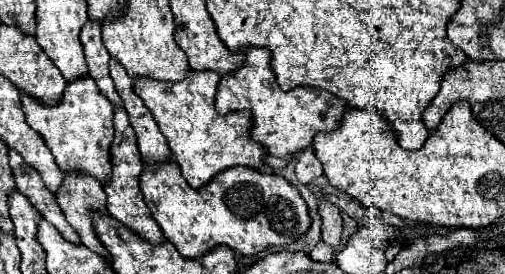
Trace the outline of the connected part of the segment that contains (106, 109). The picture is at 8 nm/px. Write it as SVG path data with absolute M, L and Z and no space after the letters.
M84 75L76 81L68 81L60 105L40 105L40 101L32 101L32 97L24 97L24 93L20 93L20 99L22 109L26 113L26 123L44 137L62 171L80 169L102 183L108 179L110 175L108 149L114 135L112 129L114 107L104 95L98 93L96 81L92 81L92 77Z

